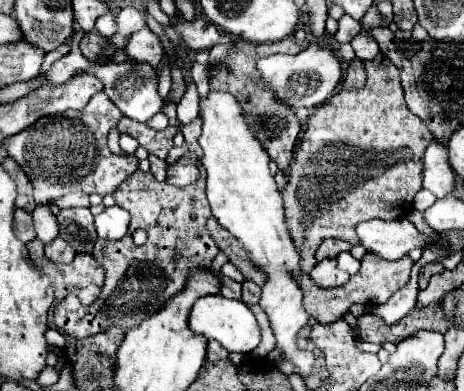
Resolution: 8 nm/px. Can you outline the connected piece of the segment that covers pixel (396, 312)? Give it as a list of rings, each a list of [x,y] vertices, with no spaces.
[[[429,249],[424,250],[421,260],[413,265],[411,280],[409,280],[401,290],[397,290],[385,304],[375,306],[371,312],[379,314],[379,316],[385,318],[387,322],[395,322],[395,320],[399,322],[403,316],[407,316],[407,314],[415,308],[415,304],[417,304],[417,294],[419,294],[419,285],[417,281],[421,268],[429,262],[435,262],[438,258],[439,261],[442,260],[440,256]]]

